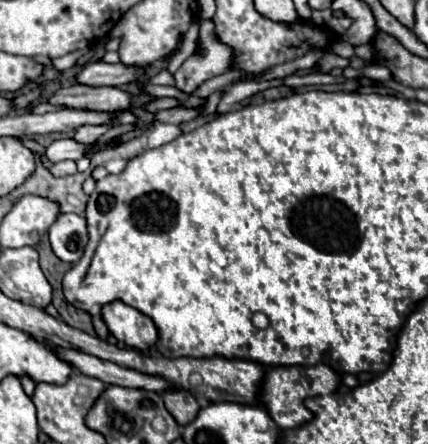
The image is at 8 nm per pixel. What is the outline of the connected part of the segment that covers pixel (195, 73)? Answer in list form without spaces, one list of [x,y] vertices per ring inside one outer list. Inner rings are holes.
[[[202,19],[196,51],[174,73],[176,87],[186,93],[192,93],[204,81],[234,71],[234,67],[234,49],[228,49],[228,45],[224,45],[220,37],[216,37],[216,27],[212,25],[212,19]]]

